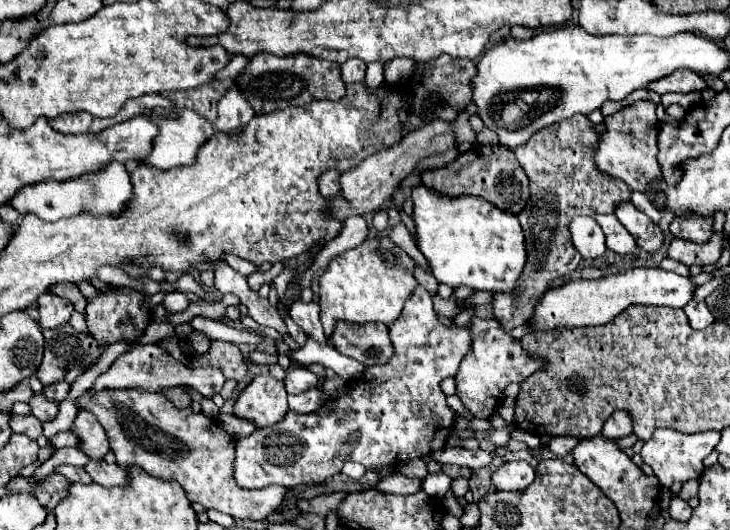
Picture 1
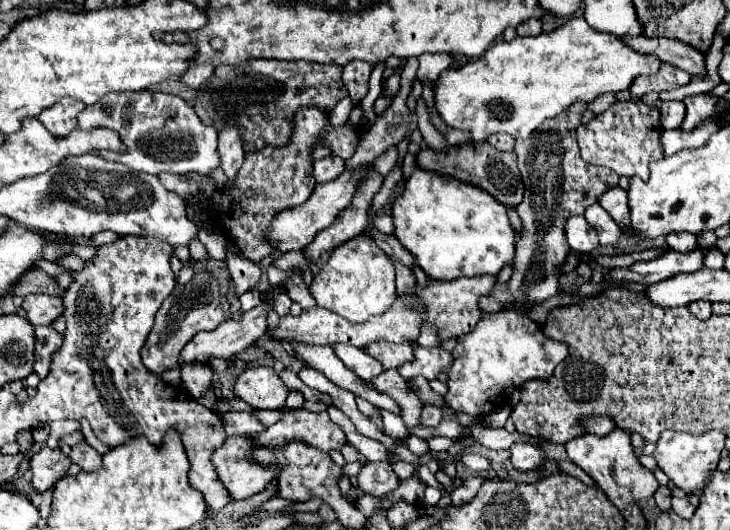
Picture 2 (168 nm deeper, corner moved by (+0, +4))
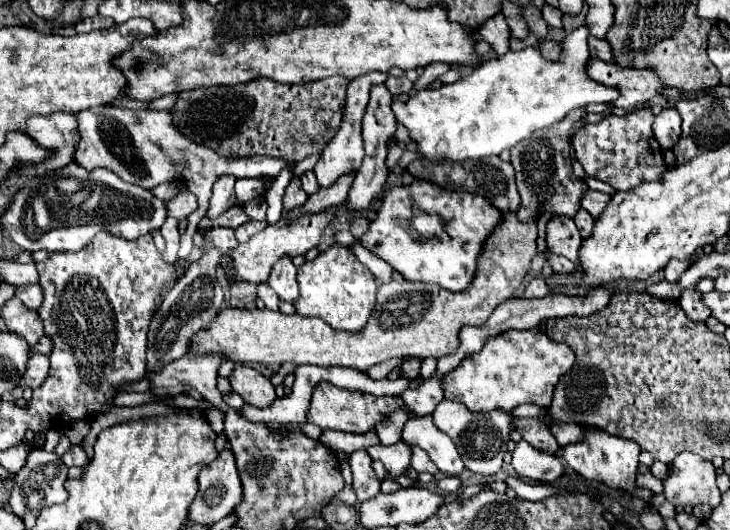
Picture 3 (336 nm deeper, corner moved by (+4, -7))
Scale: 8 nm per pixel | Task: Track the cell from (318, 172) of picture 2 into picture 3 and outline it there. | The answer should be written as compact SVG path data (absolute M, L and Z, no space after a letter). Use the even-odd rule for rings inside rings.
M305 171L305 173L301 175L301 187L305 189L307 195L313 195L313 193L319 191L317 179L315 179L315 173L313 173L313 171Z

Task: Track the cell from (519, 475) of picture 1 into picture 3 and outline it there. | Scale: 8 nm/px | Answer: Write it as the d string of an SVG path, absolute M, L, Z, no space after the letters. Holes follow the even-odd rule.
M525 441L517 443L517 449L513 451L513 469L519 477L541 483L555 483L565 473L563 461L557 455L541 453Z

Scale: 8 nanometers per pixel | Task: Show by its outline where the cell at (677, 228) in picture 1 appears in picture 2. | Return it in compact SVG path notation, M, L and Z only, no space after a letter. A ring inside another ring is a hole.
M671 232L667 236L667 244L677 252L691 252L697 248L697 236L691 232Z

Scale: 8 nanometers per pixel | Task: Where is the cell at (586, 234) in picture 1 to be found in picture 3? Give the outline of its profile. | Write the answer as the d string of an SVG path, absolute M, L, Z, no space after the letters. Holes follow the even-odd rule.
M553 217L547 223L547 249L555 255L563 255L577 263L581 247L581 235L571 217Z

